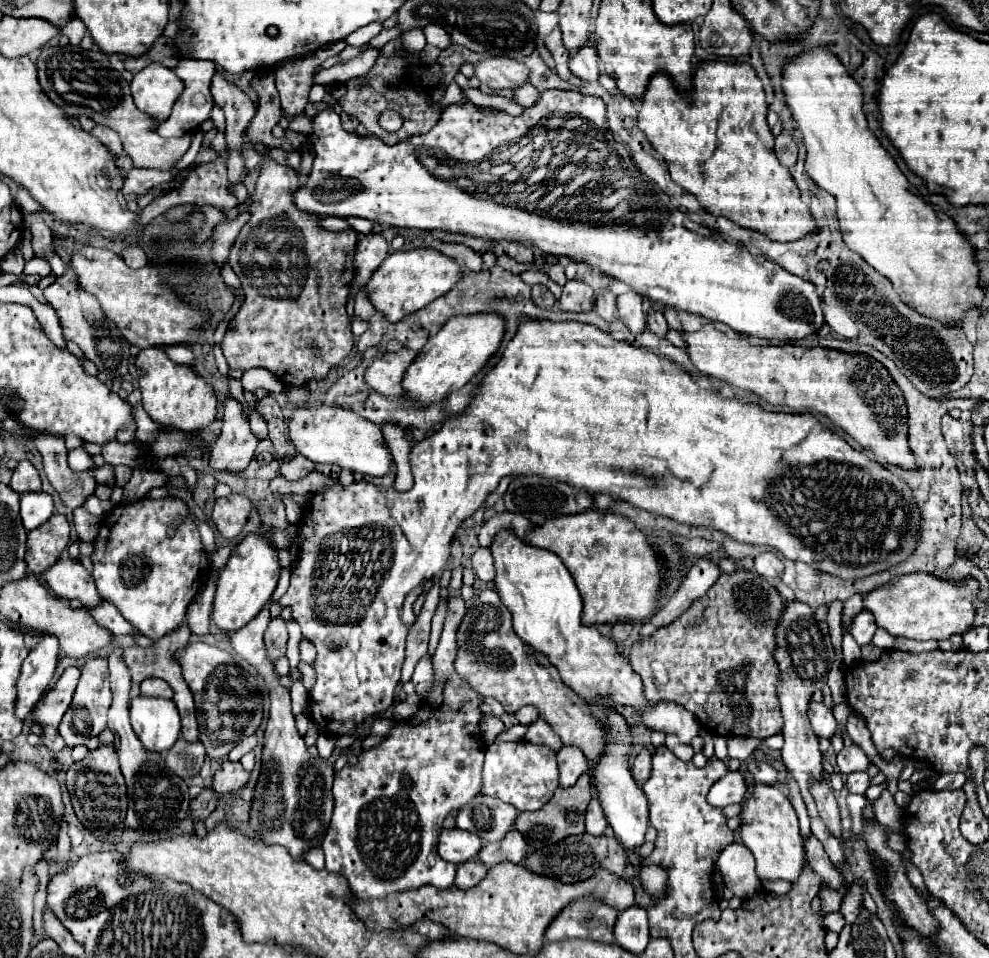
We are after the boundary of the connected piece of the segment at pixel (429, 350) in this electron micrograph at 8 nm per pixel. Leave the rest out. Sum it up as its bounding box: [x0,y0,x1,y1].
[404,312,506,404]

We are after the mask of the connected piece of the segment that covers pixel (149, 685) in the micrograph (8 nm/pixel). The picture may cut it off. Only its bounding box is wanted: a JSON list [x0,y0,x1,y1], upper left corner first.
[140,678,172,698]

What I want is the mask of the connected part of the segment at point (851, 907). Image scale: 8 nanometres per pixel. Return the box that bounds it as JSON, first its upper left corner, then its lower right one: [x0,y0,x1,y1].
[840,883,864,924]

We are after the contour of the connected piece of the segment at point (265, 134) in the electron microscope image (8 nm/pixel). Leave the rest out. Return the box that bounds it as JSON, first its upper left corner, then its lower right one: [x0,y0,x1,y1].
[246,72,282,148]

